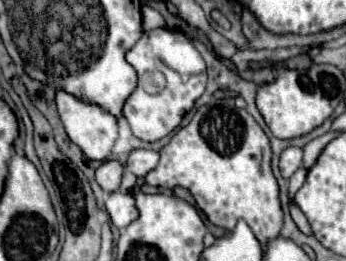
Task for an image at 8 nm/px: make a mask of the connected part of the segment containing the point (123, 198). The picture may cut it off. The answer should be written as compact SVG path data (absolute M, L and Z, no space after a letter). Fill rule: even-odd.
M112 192L112 194L108 194L106 210L108 210L110 220L116 228L124 228L132 220L138 218L138 208L136 208L134 196L130 192Z

